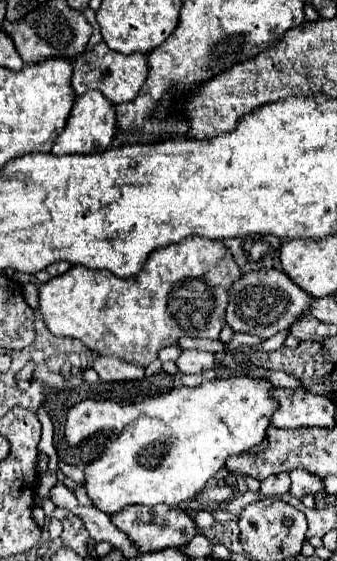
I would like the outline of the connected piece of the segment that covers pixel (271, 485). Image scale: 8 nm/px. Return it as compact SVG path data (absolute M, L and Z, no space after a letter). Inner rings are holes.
M281 472L277 476L271 476L271 478L265 478L259 486L259 494L263 496L281 496L289 490L291 486L291 480L289 480L289 474L287 472Z

